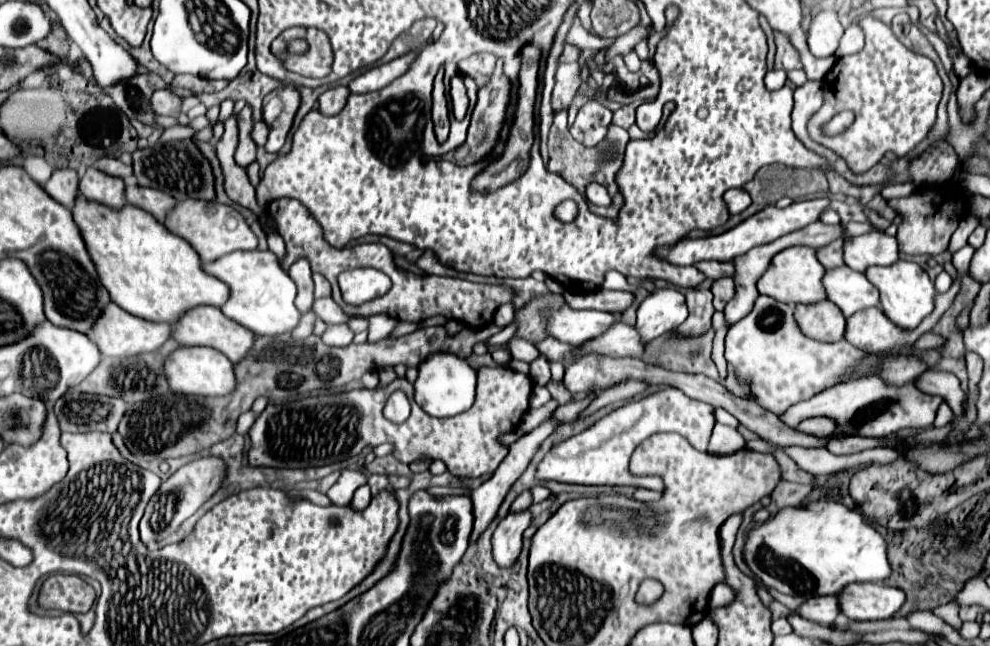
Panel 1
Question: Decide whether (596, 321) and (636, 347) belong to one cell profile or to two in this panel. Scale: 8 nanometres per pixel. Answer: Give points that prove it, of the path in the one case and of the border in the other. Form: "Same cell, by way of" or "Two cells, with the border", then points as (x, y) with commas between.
Two cells, with the border (577, 347), (591, 339), (597, 339), (597, 337), (603, 335), (604, 332), (608, 331), (608, 328), (611, 328), (620, 320)

